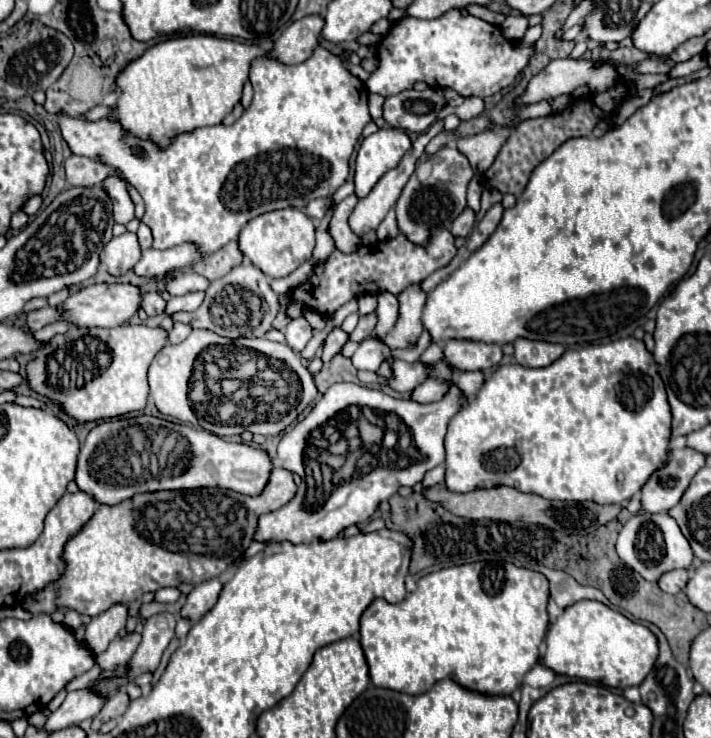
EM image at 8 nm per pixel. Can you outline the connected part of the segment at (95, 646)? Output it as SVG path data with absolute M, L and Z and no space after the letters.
M113 606L105 614L93 618L89 626L85 628L83 644L97 656L107 650L107 646L115 640L115 636L123 630L127 620L127 608L125 606Z

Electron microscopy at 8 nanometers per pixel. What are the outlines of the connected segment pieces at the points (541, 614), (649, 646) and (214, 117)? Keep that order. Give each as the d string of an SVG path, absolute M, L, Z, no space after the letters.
M473 562L473 564L461 564L461 566L451 566L451 568L431 572L417 582L417 590L407 594L407 598L403 602L389 604L387 600L377 598L363 612L359 632L361 632L361 646L365 652L367 664L369 664L371 682L379 688L389 688L389 690L397 690L397 692L405 692L405 694L425 694L435 682L443 680L445 676L451 676L463 688L469 688L469 690L475 690L481 694L511 694L517 686L521 686L523 676L539 660L539 646L545 638L545 630L549 624L547 600L549 600L549 586L547 586L547 578L541 572L517 568L517 566L507 564L507 562Z
M581 600L563 610L563 614L549 626L547 652L543 664L555 674L599 682L609 688L639 686L657 660L655 634L625 618L621 612L593 600Z
M203 34L155 44L119 74L117 88L121 98L115 104L113 116L131 134L153 138L161 148L167 148L177 132L221 124L235 104L241 102L251 62L267 54L269 50L259 46Z

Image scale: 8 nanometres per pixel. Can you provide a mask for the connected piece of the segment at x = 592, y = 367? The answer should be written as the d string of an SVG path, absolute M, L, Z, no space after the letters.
M633 336L619 338L604 344L585 344L569 347L561 358L545 368L525 368L521 364L507 364L499 366L491 378L485 380L483 388L453 416L449 422L449 430L445 436L445 450L447 450L447 474L445 486L451 492L471 492L477 488L493 488L499 484L513 486L521 492L531 492L549 500L567 500L567 502L595 502L595 504L623 504L631 496L635 496L653 470L661 468L669 454L669 434L671 434L671 408L667 402L665 386L661 376L657 374L657 364L653 354L647 350L643 340Z

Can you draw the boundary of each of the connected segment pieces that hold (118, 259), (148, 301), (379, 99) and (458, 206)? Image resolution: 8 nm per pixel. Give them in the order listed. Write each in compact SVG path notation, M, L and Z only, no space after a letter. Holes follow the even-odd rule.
M125 232L123 236L113 238L105 250L101 252L101 262L107 266L109 274L119 276L131 270L141 258L139 238L133 232Z
M157 290L147 292L147 294L143 294L141 308L147 312L147 316L159 316L165 310L165 300L163 300L163 296Z
M371 94L369 96L369 112L371 112L373 120L377 120L383 114L383 104L385 104L385 98L381 94Z
M453 146L441 148L435 156L429 156L427 160L431 162L429 176L421 180L415 172L395 204L399 232L415 246L427 246L431 242L431 236L435 236L439 230L449 228L451 222L467 208L467 184L473 178L473 168L469 166L469 160L465 158L463 152L459 152ZM421 188L425 188L423 194L427 194L423 210L421 210Z

